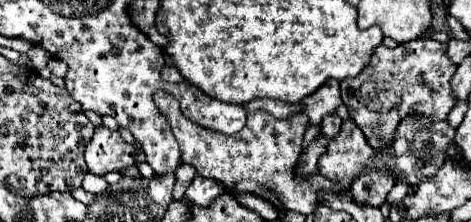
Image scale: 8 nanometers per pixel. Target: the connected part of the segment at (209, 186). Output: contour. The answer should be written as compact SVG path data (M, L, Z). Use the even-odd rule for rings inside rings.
M196 174L194 180L192 180L192 184L190 184L188 190L186 190L184 200L194 202L194 204L198 204L198 206L208 206L208 204L214 202L216 194L222 194L222 192L224 192L224 190L220 190L220 184L218 184L216 180L204 178L204 176Z

